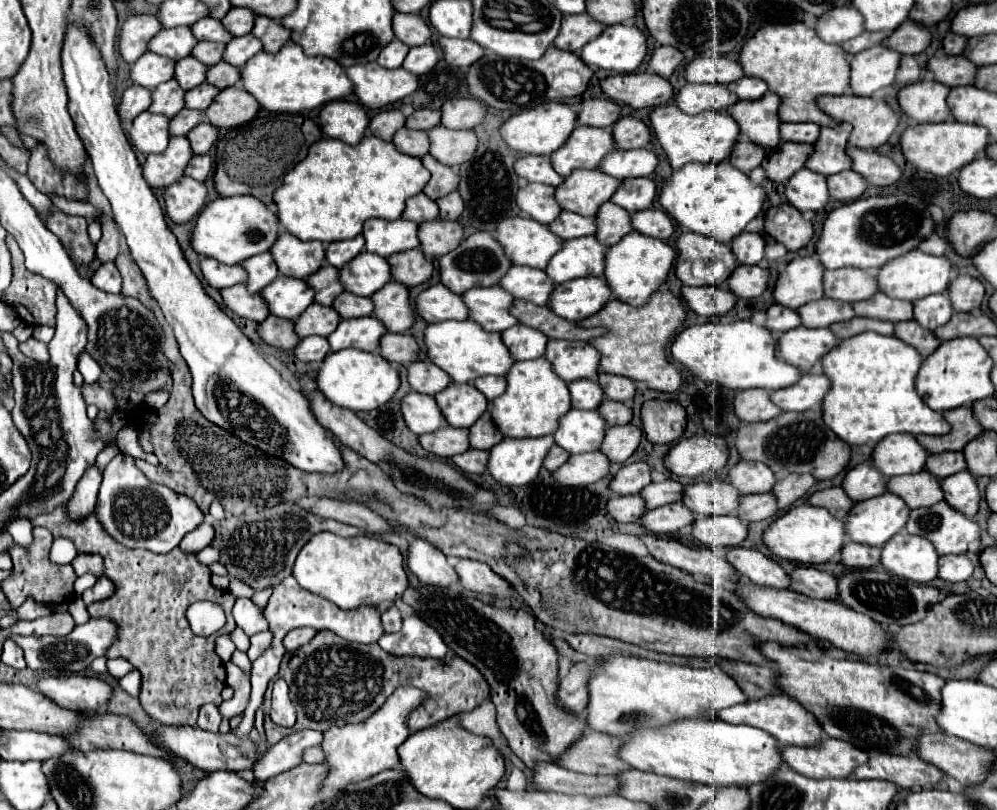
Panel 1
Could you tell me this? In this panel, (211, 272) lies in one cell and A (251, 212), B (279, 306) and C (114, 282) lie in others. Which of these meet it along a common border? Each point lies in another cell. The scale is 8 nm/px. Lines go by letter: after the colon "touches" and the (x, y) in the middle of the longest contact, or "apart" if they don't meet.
A: touches (220, 260)
B: apart
C: apart

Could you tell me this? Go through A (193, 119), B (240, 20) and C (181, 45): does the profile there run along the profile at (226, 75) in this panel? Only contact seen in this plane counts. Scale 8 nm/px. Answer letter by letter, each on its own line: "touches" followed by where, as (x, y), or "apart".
A: apart
B: apart
C: apart

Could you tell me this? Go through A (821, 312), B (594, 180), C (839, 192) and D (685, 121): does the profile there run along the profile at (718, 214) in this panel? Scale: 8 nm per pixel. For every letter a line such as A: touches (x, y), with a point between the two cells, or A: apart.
A: apart
B: apart
C: apart
D: touches (702, 162)

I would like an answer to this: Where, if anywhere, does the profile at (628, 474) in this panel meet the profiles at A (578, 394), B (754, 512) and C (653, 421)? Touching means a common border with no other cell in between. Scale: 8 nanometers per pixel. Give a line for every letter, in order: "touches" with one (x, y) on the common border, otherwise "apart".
A: apart
B: apart
C: apart

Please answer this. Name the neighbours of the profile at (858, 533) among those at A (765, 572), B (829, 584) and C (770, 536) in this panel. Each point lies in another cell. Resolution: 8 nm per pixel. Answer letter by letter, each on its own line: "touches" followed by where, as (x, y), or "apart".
A: apart
B: apart
C: touches (846, 531)

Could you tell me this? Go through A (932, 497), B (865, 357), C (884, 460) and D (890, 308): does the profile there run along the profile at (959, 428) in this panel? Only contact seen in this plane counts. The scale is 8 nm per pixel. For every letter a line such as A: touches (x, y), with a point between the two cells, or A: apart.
A: apart
B: touches (938, 434)
C: touches (922, 444)
D: apart

